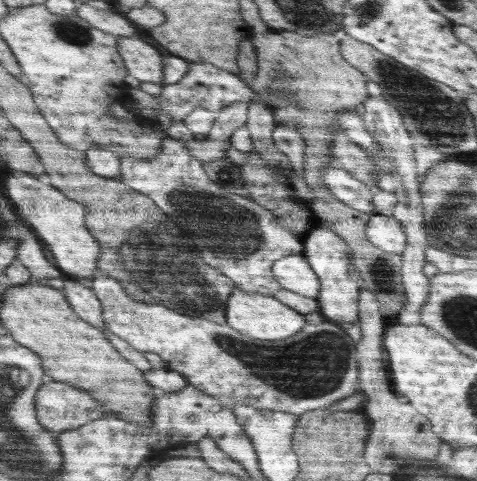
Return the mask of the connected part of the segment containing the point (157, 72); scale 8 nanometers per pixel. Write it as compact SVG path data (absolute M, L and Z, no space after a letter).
M119 37L118 52L127 68L127 74L140 82L155 82L161 87L163 81L164 56L138 37Z

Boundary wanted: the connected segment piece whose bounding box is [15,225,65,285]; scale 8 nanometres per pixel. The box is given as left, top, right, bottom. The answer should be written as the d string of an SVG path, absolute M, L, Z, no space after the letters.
M20 226L19 245L16 249L18 259L31 272L32 283L48 284L50 278L62 278L65 274L46 259L42 246L28 228Z

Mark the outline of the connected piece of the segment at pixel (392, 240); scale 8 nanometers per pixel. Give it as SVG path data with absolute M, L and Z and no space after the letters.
M371 214L365 226L365 235L374 246L388 254L400 255L405 251L407 240L403 224L400 224L394 217Z

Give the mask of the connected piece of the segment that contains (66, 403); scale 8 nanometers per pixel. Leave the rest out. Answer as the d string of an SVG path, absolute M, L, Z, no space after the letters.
M50 382L42 385L36 392L35 409L39 423L51 432L64 432L64 430L74 430L88 424L93 420L98 420L102 416L106 416L104 406L101 402L96 402L87 392L78 388L72 388L70 384L62 384L62 382Z

